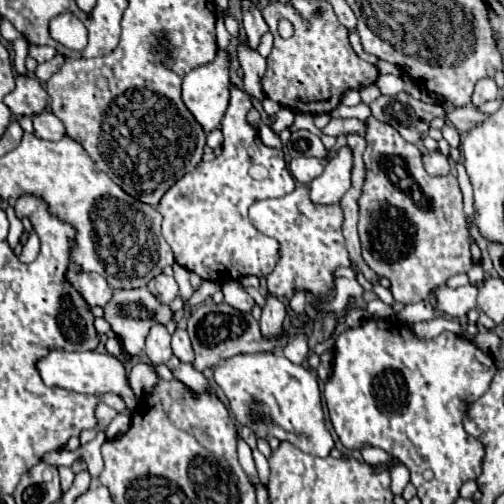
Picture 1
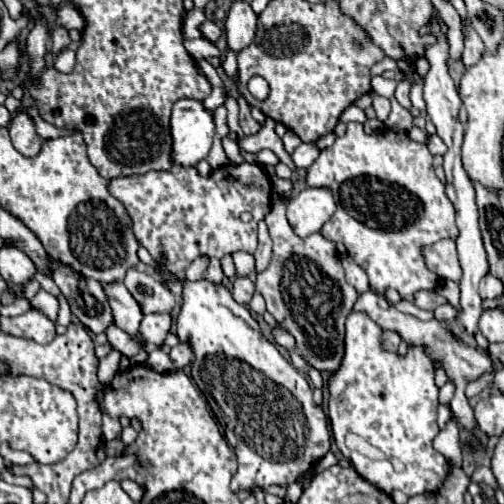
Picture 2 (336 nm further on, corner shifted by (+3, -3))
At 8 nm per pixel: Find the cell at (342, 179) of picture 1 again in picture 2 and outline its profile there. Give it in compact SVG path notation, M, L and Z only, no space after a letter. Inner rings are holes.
M307 187L287 205L287 219L299 237L317 233L333 213L333 193L327 187Z

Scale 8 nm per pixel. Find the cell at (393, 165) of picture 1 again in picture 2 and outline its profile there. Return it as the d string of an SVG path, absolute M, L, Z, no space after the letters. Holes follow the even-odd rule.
M441 239L429 247L423 247L423 257L425 257L427 267L433 273L437 273L441 279L451 279L459 283L461 267L459 267L453 239Z

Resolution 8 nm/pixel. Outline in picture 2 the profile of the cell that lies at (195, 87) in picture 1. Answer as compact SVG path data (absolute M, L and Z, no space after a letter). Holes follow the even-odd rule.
M179 99L173 105L171 115L173 135L173 165L197 165L207 157L213 137L215 123L213 115L197 99Z

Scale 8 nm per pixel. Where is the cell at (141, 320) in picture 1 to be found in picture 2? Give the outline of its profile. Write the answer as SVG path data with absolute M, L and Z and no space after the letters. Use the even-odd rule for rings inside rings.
M55 261L51 265L53 281L65 295L71 305L73 315L91 331L91 333L105 333L107 327L113 323L113 313L109 307L109 299L105 289L95 279L85 279L75 273L71 267Z

